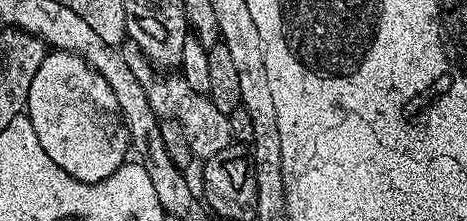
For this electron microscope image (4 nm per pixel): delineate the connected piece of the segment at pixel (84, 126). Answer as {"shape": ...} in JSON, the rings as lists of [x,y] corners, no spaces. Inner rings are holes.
{"shape":[[[51,50],[49,54],[42,55],[40,69],[36,69],[32,85],[28,85],[25,114],[32,121],[32,129],[36,129],[36,137],[40,137],[40,145],[44,145],[44,153],[48,153],[52,161],[56,161],[60,170],[68,172],[81,183],[104,181],[127,162],[126,150],[131,150],[132,147],[130,132],[127,131],[122,112],[118,109],[116,93],[102,74],[81,55],[72,51],[56,50]]]}

